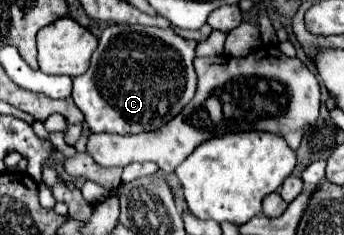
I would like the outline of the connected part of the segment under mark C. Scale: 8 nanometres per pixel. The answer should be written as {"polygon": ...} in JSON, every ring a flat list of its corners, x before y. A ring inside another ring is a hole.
{"polygon":[[110,25,100,35,98,47,92,55,90,69,74,79,72,99,82,111,84,121,92,133,118,133,134,135,142,131,154,131,174,119,194,97,196,73,194,73,194,49,196,41,178,37,172,29,144,27,144,25]]}

